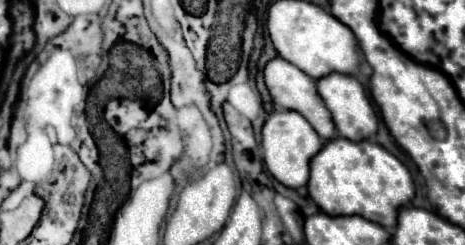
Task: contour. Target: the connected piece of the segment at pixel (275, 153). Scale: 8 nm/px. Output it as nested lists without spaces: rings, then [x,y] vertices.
[[[273,110],[261,130],[261,148],[267,170],[289,188],[301,188],[307,184],[307,160],[323,148],[323,140],[313,130],[313,126],[293,110]]]

